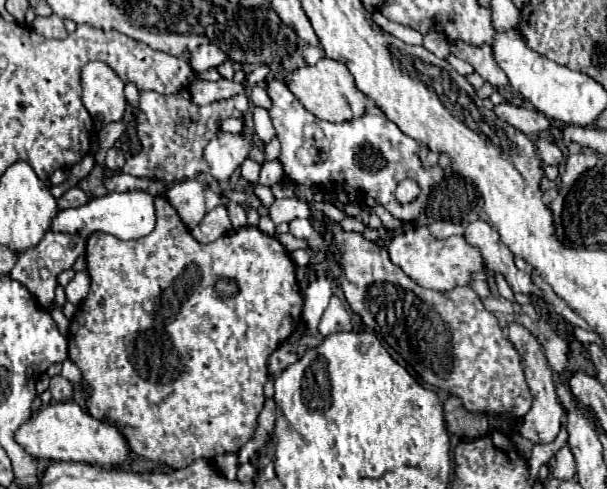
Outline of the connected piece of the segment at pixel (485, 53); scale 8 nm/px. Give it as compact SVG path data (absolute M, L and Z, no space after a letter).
M453 41L449 53L467 61L467 63L471 63L475 67L475 71L497 89L501 89L509 83L505 73L495 63L495 57L493 57L493 51L489 49L489 45L475 47L475 45L469 45L465 41Z

